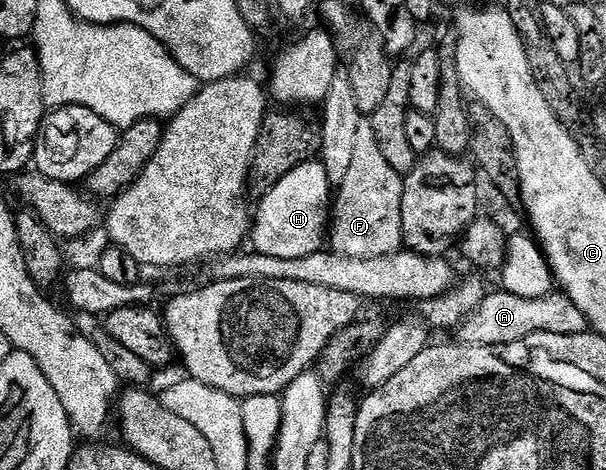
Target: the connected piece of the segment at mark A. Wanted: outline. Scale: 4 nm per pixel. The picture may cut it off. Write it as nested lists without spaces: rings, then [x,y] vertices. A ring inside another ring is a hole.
[[[504,291],[486,292],[483,303],[467,315],[465,322],[455,330],[456,340],[471,347],[499,347],[507,343],[519,343],[527,335],[550,333],[551,335],[579,335],[589,329],[589,320],[560,291],[552,291],[542,298],[523,298]]]

